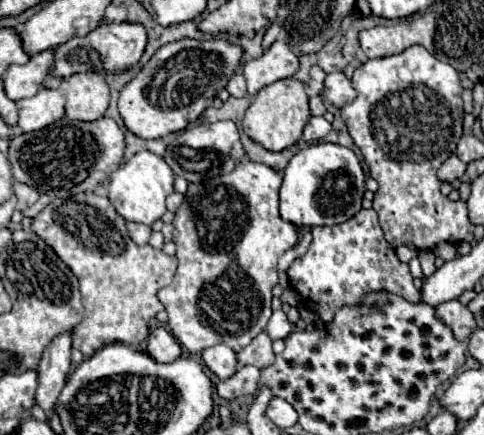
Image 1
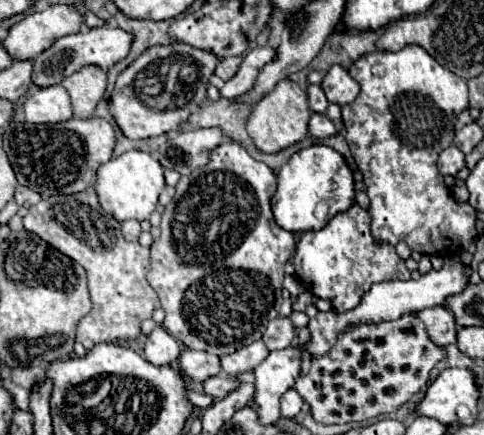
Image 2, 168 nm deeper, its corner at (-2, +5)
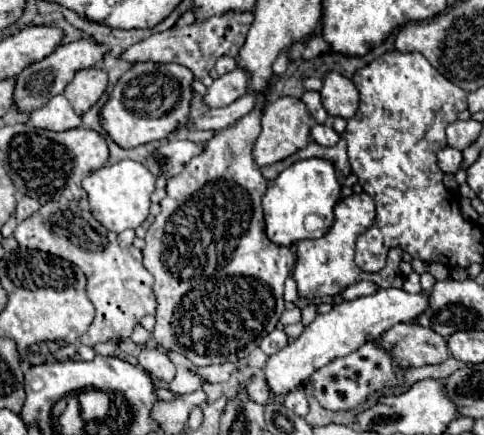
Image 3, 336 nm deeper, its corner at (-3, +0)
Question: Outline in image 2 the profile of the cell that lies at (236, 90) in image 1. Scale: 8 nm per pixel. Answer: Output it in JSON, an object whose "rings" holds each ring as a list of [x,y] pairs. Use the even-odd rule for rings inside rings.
{"rings":[[[226,57],[226,59],[222,59],[218,65],[216,65],[216,75],[220,77],[220,79],[224,79],[224,81],[228,81],[230,77],[234,77],[234,73],[238,71],[238,67],[240,67],[240,63],[242,63],[242,57]]]}

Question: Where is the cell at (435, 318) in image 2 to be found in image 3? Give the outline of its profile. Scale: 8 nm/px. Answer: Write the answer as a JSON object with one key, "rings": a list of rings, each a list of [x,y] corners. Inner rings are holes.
{"rings":[[[419,322],[395,324],[379,338],[379,344],[385,348],[393,346],[391,352],[397,362],[409,368],[441,364],[449,358],[447,340],[435,330],[421,326]]]}

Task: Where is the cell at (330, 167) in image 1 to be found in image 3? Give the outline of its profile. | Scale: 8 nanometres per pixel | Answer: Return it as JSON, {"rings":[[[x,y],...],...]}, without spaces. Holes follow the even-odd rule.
{"rings":[[[307,158],[307,160],[297,160],[295,164],[291,164],[287,170],[283,170],[273,184],[267,188],[265,196],[263,196],[263,212],[265,212],[265,232],[269,236],[271,242],[279,244],[279,246],[291,246],[303,238],[319,238],[323,232],[307,232],[305,230],[305,216],[307,214],[317,214],[323,218],[325,222],[325,230],[329,230],[333,226],[333,210],[337,206],[337,202],[341,200],[341,184],[335,172],[335,166],[329,160],[323,158]]]}

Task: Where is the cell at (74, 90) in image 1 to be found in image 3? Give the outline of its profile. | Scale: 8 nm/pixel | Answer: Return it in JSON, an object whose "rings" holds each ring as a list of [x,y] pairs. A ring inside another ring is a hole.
{"rings":[[[101,68],[79,70],[75,78],[65,88],[65,98],[71,102],[73,110],[83,116],[105,92],[107,88],[107,72]]]}

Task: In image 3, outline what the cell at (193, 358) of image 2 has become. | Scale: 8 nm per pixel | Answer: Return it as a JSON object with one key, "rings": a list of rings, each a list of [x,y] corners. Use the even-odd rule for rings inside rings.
{"rings":[[[169,352],[169,358],[177,366],[177,374],[169,384],[169,390],[173,394],[191,394],[205,384],[205,380],[197,372],[197,366],[189,358],[185,358],[183,354],[175,354],[175,352]]]}

